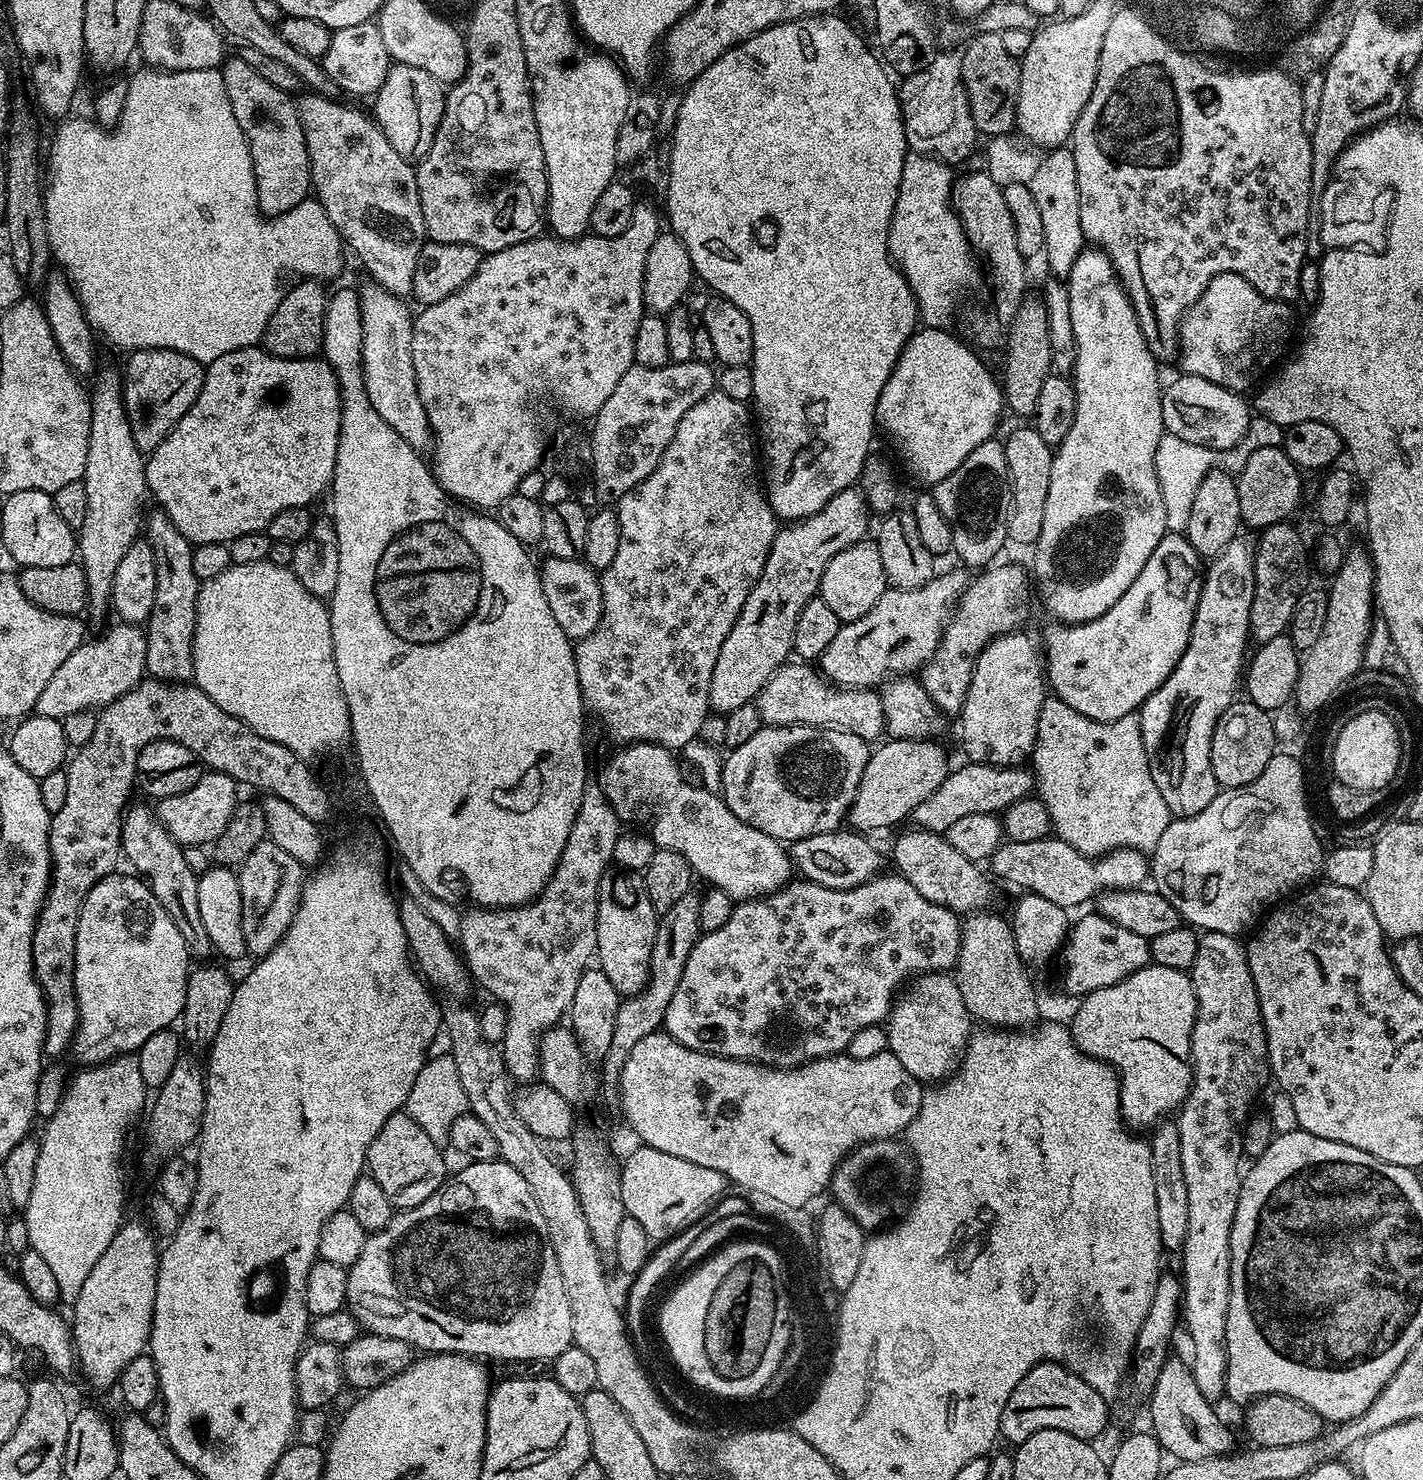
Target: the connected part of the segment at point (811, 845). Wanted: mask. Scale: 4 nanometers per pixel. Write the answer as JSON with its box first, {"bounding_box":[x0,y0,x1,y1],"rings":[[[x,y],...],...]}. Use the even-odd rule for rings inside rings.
{"bounding_box":[790,830,884,890],"rings":[[[837,830],[826,834],[810,834],[810,838],[793,840],[790,844],[793,869],[803,879],[818,886],[842,890],[866,883],[881,875],[884,860],[880,852],[871,844],[867,835],[855,830]]]}

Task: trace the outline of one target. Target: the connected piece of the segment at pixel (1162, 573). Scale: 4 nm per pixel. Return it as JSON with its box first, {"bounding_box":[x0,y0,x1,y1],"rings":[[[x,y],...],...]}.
{"bounding_box":[1042,532,1202,722],"rings":[[[1168,532],[1154,546],[1154,554],[1146,558],[1142,574],[1130,582],[1130,590],[1098,618],[1085,624],[1049,623],[1042,640],[1042,660],[1046,665],[1046,684],[1056,697],[1066,702],[1078,714],[1098,722],[1114,722],[1123,716],[1133,715],[1141,704],[1170,678],[1174,666],[1182,658],[1190,642],[1190,630],[1200,597],[1202,583],[1202,558],[1188,541],[1187,535]]]}

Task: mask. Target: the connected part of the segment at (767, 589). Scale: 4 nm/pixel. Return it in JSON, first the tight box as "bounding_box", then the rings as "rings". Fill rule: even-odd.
{"bounding_box":[708,486,870,714],"rings":[[[853,486],[834,494],[822,510],[807,516],[805,520],[785,523],[779,529],[770,546],[766,566],[722,650],[718,650],[718,662],[714,662],[714,674],[710,674],[708,707],[713,713],[727,714],[738,710],[738,706],[753,703],[770,682],[770,678],[793,655],[794,626],[798,626],[798,614],[820,591],[820,579],[830,566],[834,554],[842,554],[846,546],[854,546],[865,539],[868,532],[870,509],[864,493]]]}

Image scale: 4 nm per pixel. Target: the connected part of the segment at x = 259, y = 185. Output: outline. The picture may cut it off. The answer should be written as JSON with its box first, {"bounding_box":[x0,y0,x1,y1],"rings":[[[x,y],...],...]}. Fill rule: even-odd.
{"bounding_box":[219,54,313,217],"rings":[[[237,54],[229,55],[219,71],[226,82],[230,110],[234,110],[234,118],[238,118],[238,126],[242,126],[248,139],[260,211],[270,217],[296,212],[313,191],[306,134],[302,130],[297,101],[273,83],[266,82]]]}

